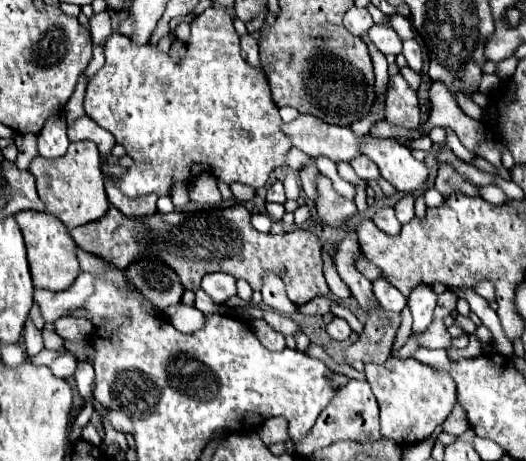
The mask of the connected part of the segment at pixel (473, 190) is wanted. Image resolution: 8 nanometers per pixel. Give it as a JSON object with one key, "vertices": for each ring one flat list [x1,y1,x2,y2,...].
{"vertices":[[441,166,439,174,435,178,435,190,447,198,453,192,463,192,467,196,477,196,477,186,469,184,461,174,457,174,451,166]]}

